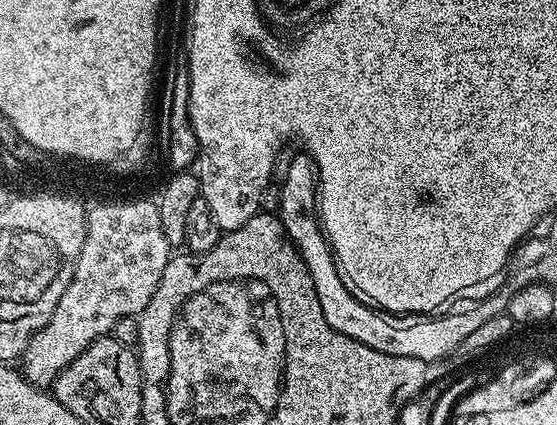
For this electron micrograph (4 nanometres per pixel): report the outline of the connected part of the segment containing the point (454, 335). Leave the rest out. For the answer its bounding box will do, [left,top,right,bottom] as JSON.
[277,153,506,363]

